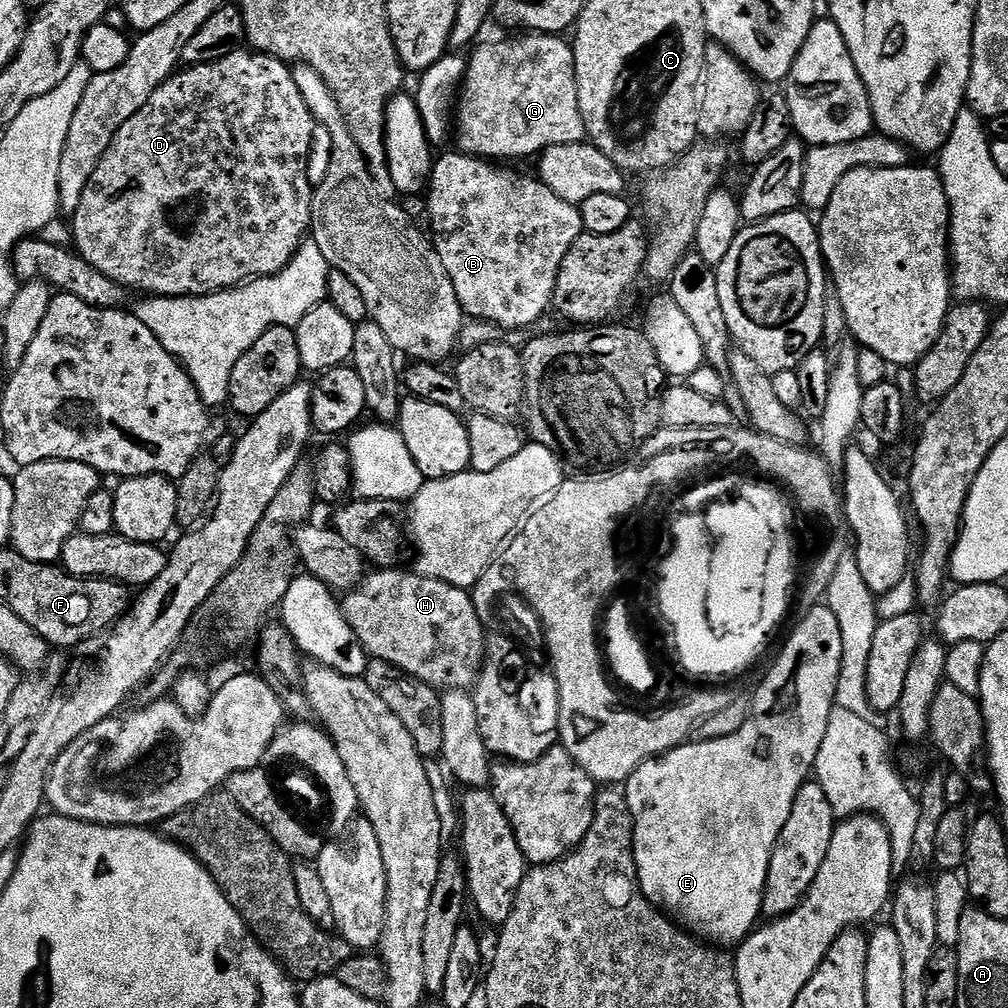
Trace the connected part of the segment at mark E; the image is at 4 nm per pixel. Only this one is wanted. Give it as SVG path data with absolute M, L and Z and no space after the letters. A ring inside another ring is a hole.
M816 606L805 616L800 616L798 622L800 625L785 642L780 657L765 674L756 697L751 697L748 717L746 722L742 722L742 730L738 730L738 734L730 734L730 738L717 740L685 742L680 747L672 748L638 766L638 770L634 770L634 774L626 782L626 795L632 815L632 849L636 859L636 877L640 879L640 889L644 891L645 898L665 913L673 917L680 916L679 923L689 933L721 950L732 950L743 944L744 939L757 927L756 919L761 919L760 907L766 890L766 874L770 870L770 854L778 842L778 834L782 834L782 826L786 826L786 818L790 818L790 810L798 790L803 784L809 783L813 775L818 750L822 750L822 738L826 738L830 714L837 707L836 687L842 658L842 634L839 633L838 619L827 606Z

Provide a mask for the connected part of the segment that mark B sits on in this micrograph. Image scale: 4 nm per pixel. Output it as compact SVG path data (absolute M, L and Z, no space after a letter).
M459 150L448 152L444 157L437 159L432 165L432 175L426 185L426 199L428 201L427 219L432 220L432 232L430 239L432 247L436 249L438 258L442 258L442 266L446 266L446 274L450 274L450 282L454 282L454 294L458 294L458 302L462 306L465 317L474 320L487 320L489 324L495 324L497 329L504 328L528 328L531 324L536 324L544 316L547 308L553 307L552 295L556 289L556 279L558 270L562 266L562 258L574 246L574 242L584 232L582 214L577 205L566 202L566 198L558 198L550 186L546 186L539 180L524 176L521 180L515 180L510 173L499 163L488 158L479 156L469 156Z

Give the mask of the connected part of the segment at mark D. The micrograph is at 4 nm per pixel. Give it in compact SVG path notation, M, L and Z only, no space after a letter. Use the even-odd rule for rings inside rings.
M237 50L231 52L229 56L224 56L220 60L215 60L209 64L193 64L177 71L172 79L165 81L158 86L150 95L149 101L132 118L125 122L124 125L115 134L113 141L110 142L109 149L102 154L102 158L97 163L97 168L90 174L90 180L83 191L82 202L78 205L78 210L70 218L72 224L72 236L76 239L74 243L75 251L83 258L94 270L102 270L106 278L114 278L123 288L131 290L133 293L144 292L140 294L151 294L154 296L209 296L211 292L223 292L225 288L235 288L238 284L247 284L248 281L256 279L257 276L273 276L278 274L294 258L294 254L304 243L312 227L312 194L314 191L313 181L308 181L308 155L312 152L312 135L318 132L318 125L313 120L306 102L302 102L302 94L298 86L294 86L291 67L285 61L280 60L277 56L268 56L264 52L255 50Z

